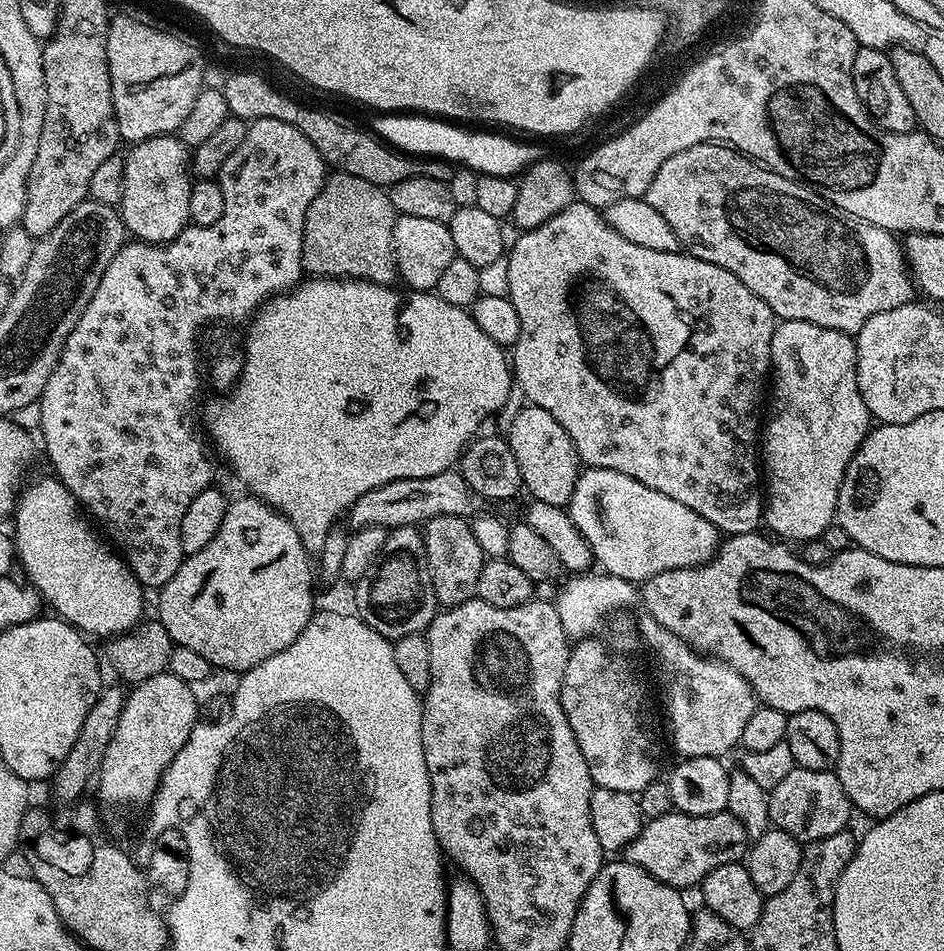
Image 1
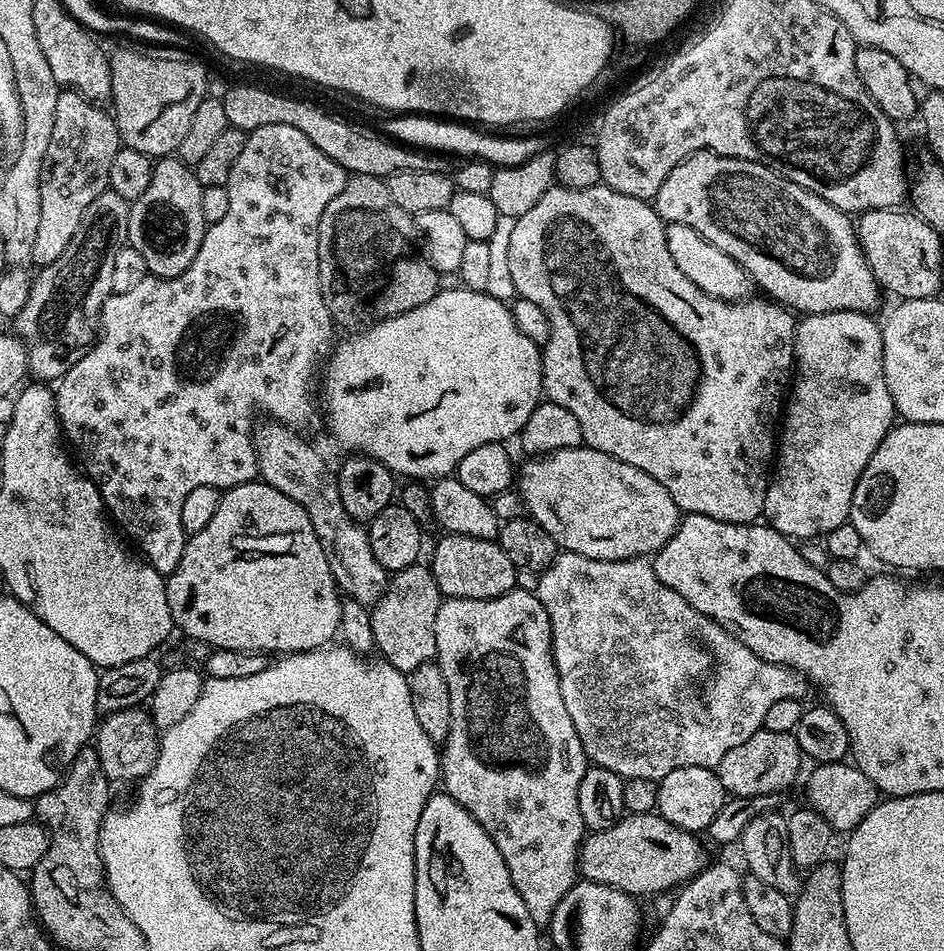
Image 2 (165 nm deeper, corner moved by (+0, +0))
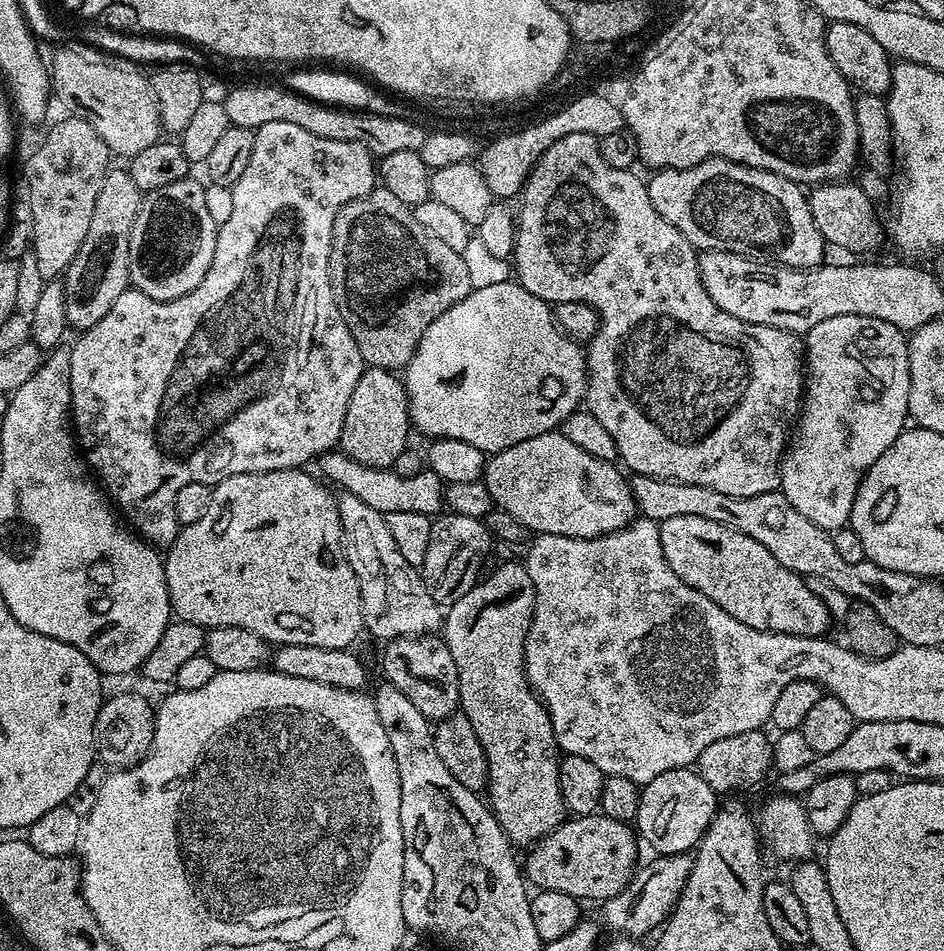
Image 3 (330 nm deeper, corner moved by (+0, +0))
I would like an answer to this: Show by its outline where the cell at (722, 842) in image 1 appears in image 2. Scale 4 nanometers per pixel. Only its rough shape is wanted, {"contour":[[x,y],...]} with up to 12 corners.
{"contour":[[656,812],[585,835],[578,872],[637,898],[679,889],[705,841]]}

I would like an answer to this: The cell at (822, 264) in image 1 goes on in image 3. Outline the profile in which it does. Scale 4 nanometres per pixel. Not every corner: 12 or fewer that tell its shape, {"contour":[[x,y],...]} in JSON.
{"contour":[[713,158],[650,202],[693,249],[819,268],[805,189]]}

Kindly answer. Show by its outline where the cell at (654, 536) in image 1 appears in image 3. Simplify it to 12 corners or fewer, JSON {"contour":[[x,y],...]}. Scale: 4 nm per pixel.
{"contour":[[558,430],[482,479],[532,534],[589,540],[638,516],[629,477]]}

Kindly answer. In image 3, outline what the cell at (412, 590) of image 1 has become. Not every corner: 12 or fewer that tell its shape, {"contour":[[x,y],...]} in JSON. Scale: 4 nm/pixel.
{"contour":[[439,635],[384,648],[383,679],[430,722],[460,707],[458,666]]}

